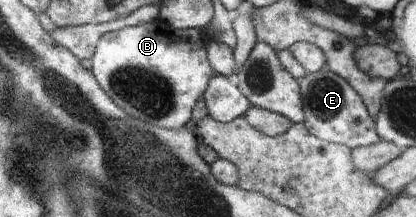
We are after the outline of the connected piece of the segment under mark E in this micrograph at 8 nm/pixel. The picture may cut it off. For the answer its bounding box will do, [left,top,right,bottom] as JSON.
[299,69,381,150]

